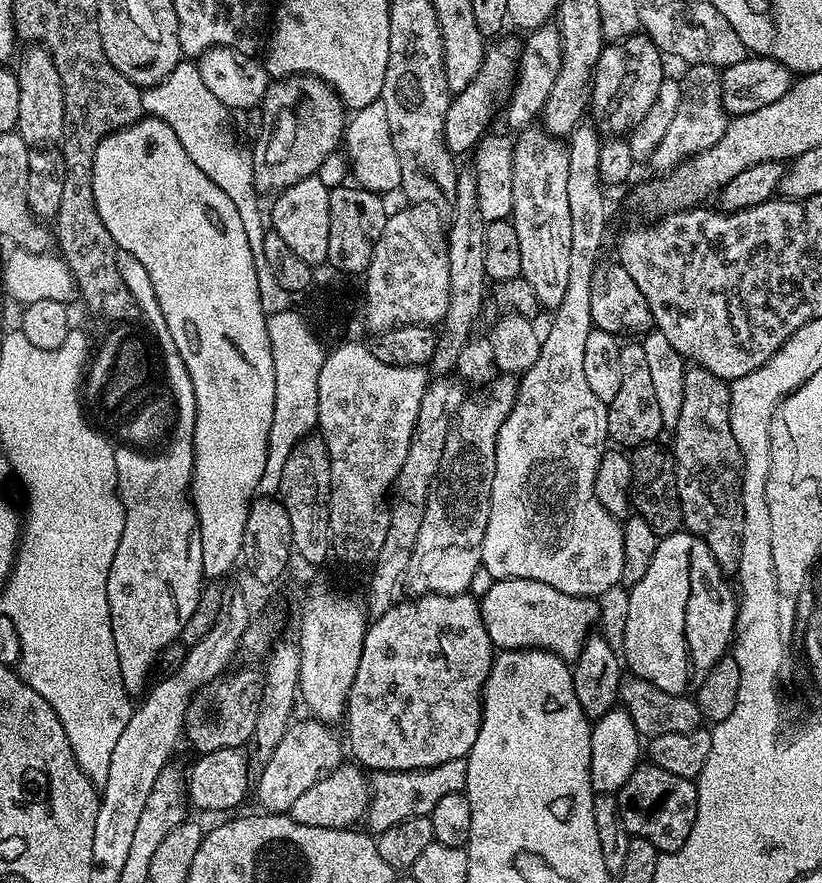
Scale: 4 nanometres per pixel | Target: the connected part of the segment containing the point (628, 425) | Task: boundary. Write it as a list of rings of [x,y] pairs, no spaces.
[[[625,343],[620,349],[622,358],[622,383],[618,386],[618,395],[607,405],[608,438],[613,445],[631,450],[639,444],[659,441],[660,432],[665,431],[662,412],[658,410],[658,397],[654,395],[654,381],[650,378],[650,362],[646,362],[646,350],[643,343]]]

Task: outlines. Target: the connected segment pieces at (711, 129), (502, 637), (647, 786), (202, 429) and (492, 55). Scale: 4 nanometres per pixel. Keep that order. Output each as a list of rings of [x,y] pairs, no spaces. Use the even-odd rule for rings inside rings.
[[[694,64],[687,69],[688,73],[680,80],[680,101],[678,111],[674,113],[674,122],[670,122],[670,130],[666,130],[666,138],[662,138],[662,146],[652,155],[651,167],[671,170],[677,164],[683,164],[689,156],[705,152],[728,129],[730,119],[724,111],[722,90],[720,89],[721,69],[712,64]]]
[[[498,580],[479,605],[488,636],[497,649],[547,650],[565,662],[572,662],[584,649],[593,631],[592,623],[600,616],[596,602],[592,598],[571,596],[537,580]]]
[[[651,762],[637,763],[627,773],[620,792],[615,793],[620,808],[620,820],[630,837],[641,836],[656,847],[657,852],[676,852],[690,838],[692,823],[696,821],[698,798],[695,783],[689,777],[670,774]]]
[[[142,118],[129,128],[123,128],[121,132],[114,132],[106,137],[98,146],[94,166],[92,167],[92,185],[94,186],[94,198],[98,206],[98,214],[110,230],[112,240],[121,252],[134,254],[150,276],[150,282],[154,284],[154,294],[158,298],[158,306],[164,315],[164,325],[168,328],[168,337],[174,342],[176,352],[182,358],[186,380],[192,383],[192,396],[196,399],[196,421],[192,424],[192,483],[190,485],[190,499],[192,507],[196,509],[196,522],[200,529],[200,541],[202,542],[202,562],[204,574],[208,578],[220,578],[232,568],[232,563],[241,559],[244,551],[244,527],[248,517],[248,508],[252,505],[257,495],[260,479],[266,466],[266,454],[268,453],[268,435],[274,418],[274,398],[276,387],[274,386],[274,358],[270,350],[270,338],[268,337],[268,322],[260,305],[260,287],[256,277],[256,267],[252,261],[250,242],[246,238],[246,230],[242,226],[242,218],[238,218],[238,210],[234,210],[234,202],[226,198],[194,162],[182,150],[182,142],[170,130],[170,126],[164,120],[155,118]]]
[[[500,38],[496,44],[487,49],[484,53],[484,61],[474,74],[474,82],[452,96],[452,105],[446,110],[446,126],[444,127],[444,141],[448,151],[453,154],[459,152],[471,153],[476,145],[484,139],[489,131],[488,123],[496,112],[496,99],[499,96],[507,97],[512,92],[518,75],[518,61],[521,58],[522,44],[519,40],[504,40]],[[488,128],[488,129],[487,129]]]

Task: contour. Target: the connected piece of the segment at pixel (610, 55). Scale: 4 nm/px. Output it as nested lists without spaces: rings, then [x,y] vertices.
[[[644,34],[629,36],[605,47],[592,75],[590,93],[590,116],[596,119],[592,120],[601,133],[623,137],[646,118],[650,106],[654,106],[654,98],[658,98],[658,86],[662,86],[666,78],[663,59],[660,49]]]

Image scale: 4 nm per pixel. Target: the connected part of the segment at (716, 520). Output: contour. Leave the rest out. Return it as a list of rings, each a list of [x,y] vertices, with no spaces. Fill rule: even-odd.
[[[689,367],[684,373],[682,414],[674,429],[678,498],[682,502],[683,527],[708,547],[711,563],[721,573],[739,569],[744,533],[744,503],[740,500],[742,461],[730,426],[731,413],[731,387],[710,374],[710,370]]]

